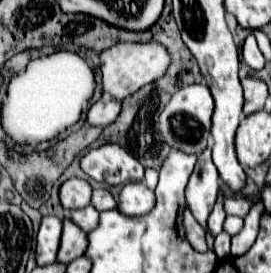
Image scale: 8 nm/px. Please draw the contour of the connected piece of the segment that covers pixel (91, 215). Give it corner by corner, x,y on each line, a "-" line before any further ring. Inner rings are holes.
86,206
82,210
70,210
68,212
68,218
78,224
84,232
88,230
94,230
98,226
98,212
94,210
94,206

